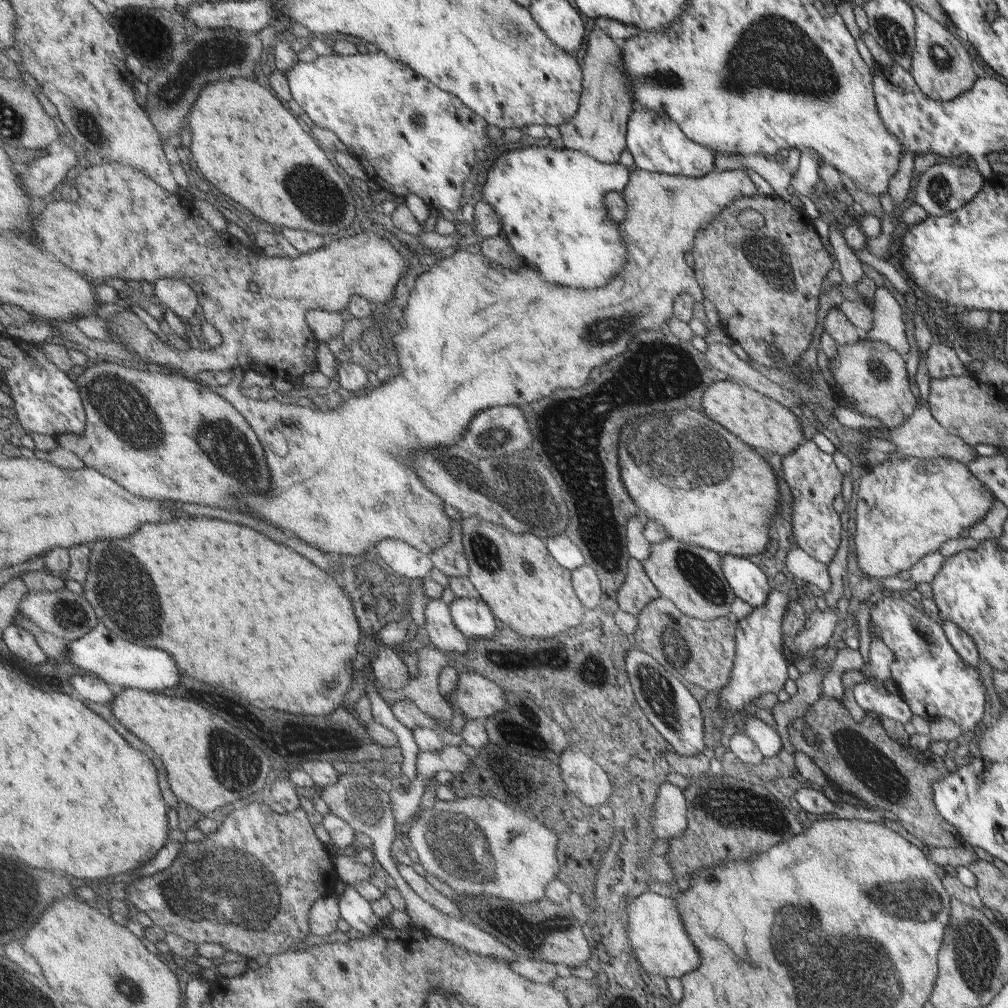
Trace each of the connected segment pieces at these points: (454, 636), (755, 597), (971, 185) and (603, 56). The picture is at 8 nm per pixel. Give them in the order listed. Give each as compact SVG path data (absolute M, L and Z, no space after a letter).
M429 599L426 602L422 623L430 644L437 650L468 653L466 640L455 628L448 606L441 599Z
M719 556L723 576L734 596L746 602L751 608L761 606L771 592L764 572L747 557Z
M939 162L925 170L921 175L914 178L910 192L910 199L919 204L925 210L927 216L942 217L950 212L965 207L967 203L974 200L974 196L983 187L983 179L977 170L965 166L957 166L955 162Z
M593 25L591 31L587 35L586 55L583 56L581 64L582 73L582 92L579 99L579 107L577 112L566 122L558 126L558 130L566 149L576 150L587 153L596 161L614 164L619 154L626 147L625 131L626 122L632 108L632 84L624 67L622 59L622 48L619 42L615 42L608 34L603 32L597 25Z

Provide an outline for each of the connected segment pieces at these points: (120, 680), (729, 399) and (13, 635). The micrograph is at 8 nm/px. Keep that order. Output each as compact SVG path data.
M103 623L95 627L83 638L70 641L66 650L66 660L89 674L107 681L115 689L128 687L151 692L163 692L179 684L179 668L175 660L157 648L143 648L125 640Z
M715 381L703 391L701 406L709 419L726 428L733 436L739 437L745 444L761 448L764 452L784 457L805 441L801 436L797 418L787 410L787 407L783 408L778 401L765 398L762 393L755 392L755 389L748 386L735 382Z
M13 624L3 631L3 639L10 651L23 662L28 662L33 666L41 666L47 662L47 659L49 660L44 648L39 646L32 632L17 624Z

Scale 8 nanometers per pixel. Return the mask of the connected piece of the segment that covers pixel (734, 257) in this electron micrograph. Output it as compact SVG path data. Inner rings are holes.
M755 194L731 199L721 214L707 223L694 238L695 244L691 253L695 264L695 280L703 288L701 298L709 300L716 307L719 320L732 342L739 344L748 358L767 368L791 368L795 361L807 352L807 348L815 344L815 328L819 328L819 300L823 300L823 284L827 284L827 276L835 272L835 264L839 264L839 260L835 259L835 252L831 247L827 246L827 240L823 240L823 236L817 237L813 224L815 220L807 215L802 206L796 209L777 196ZM743 214L745 218L753 218L759 214L764 218L765 225L760 229L747 228L747 224L743 224ZM770 344L781 352L778 363L769 356L767 349Z

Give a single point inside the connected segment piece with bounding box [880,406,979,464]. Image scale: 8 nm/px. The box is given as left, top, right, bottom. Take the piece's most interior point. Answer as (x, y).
(920, 435)

